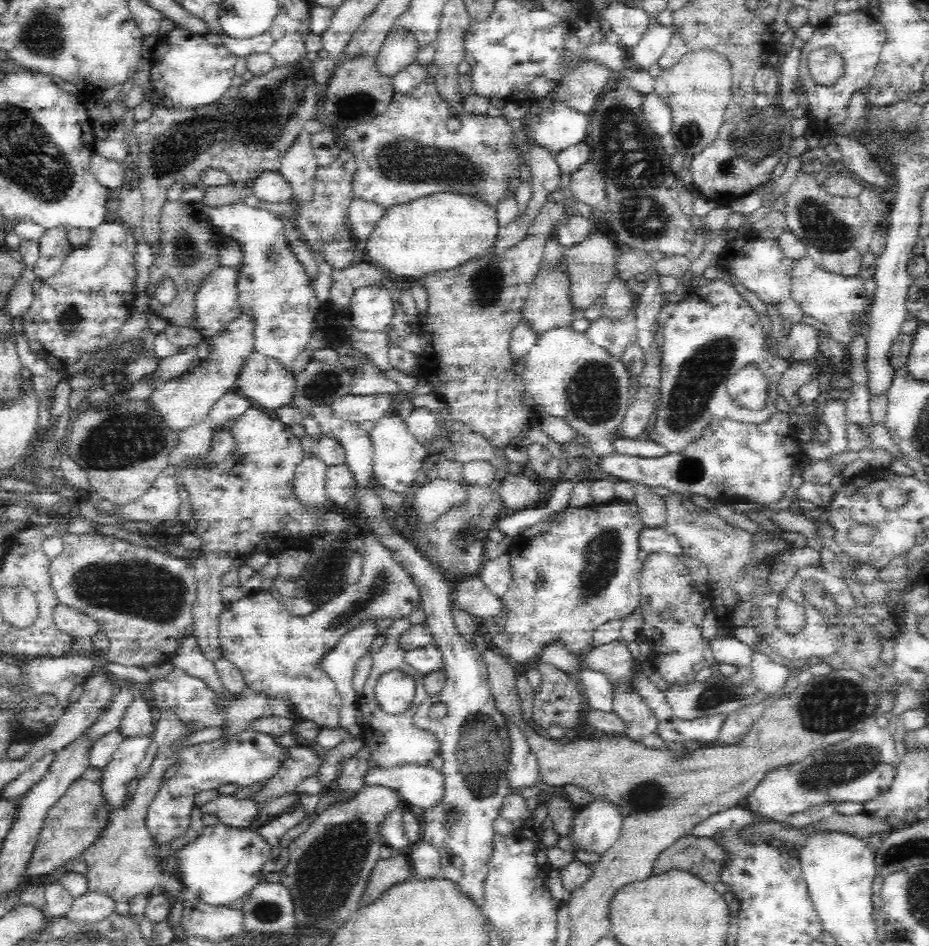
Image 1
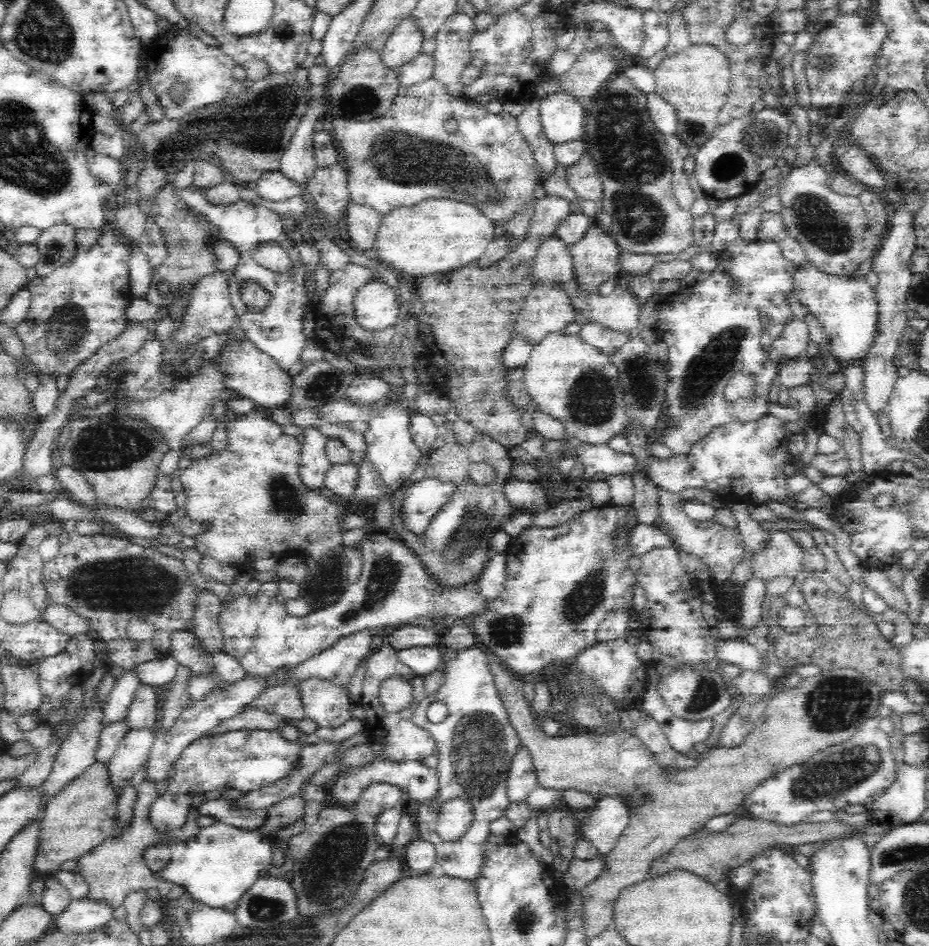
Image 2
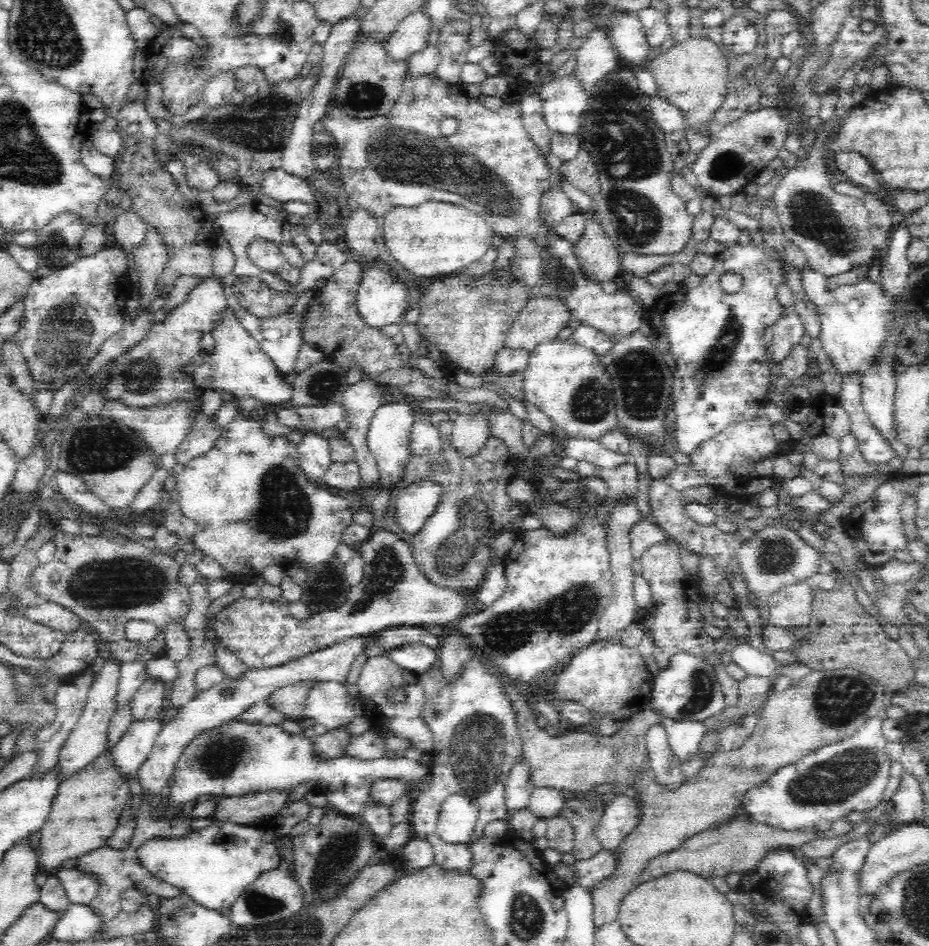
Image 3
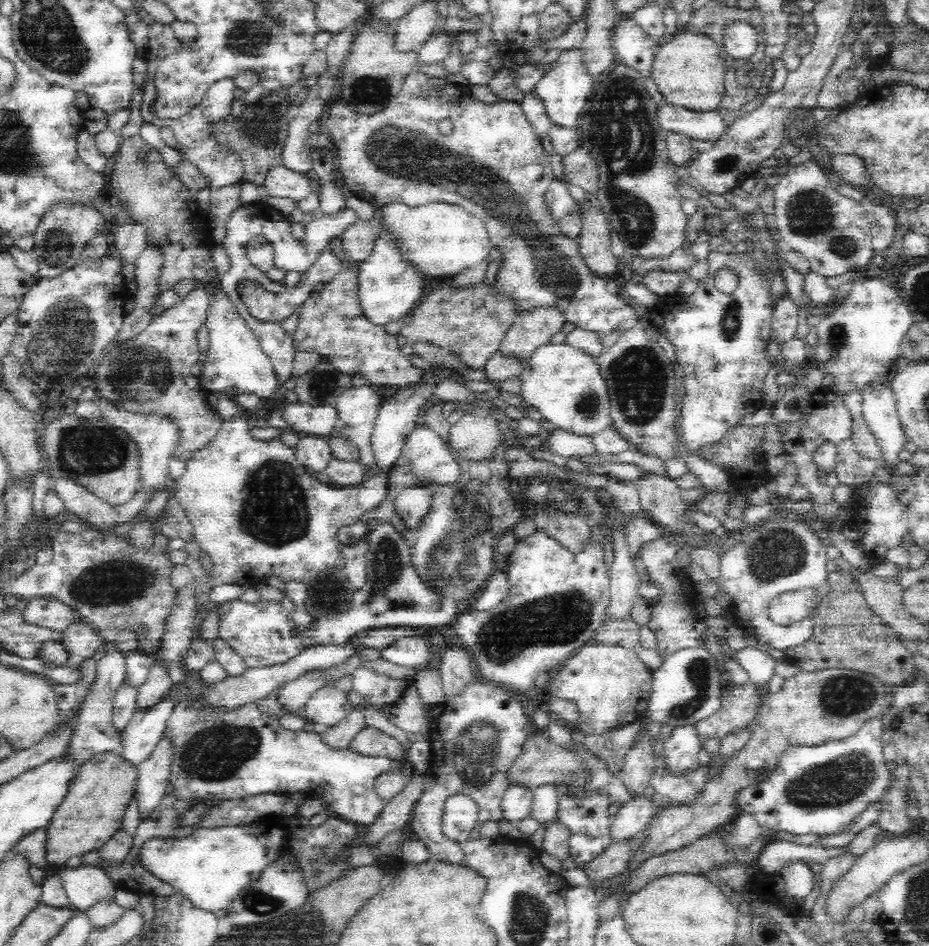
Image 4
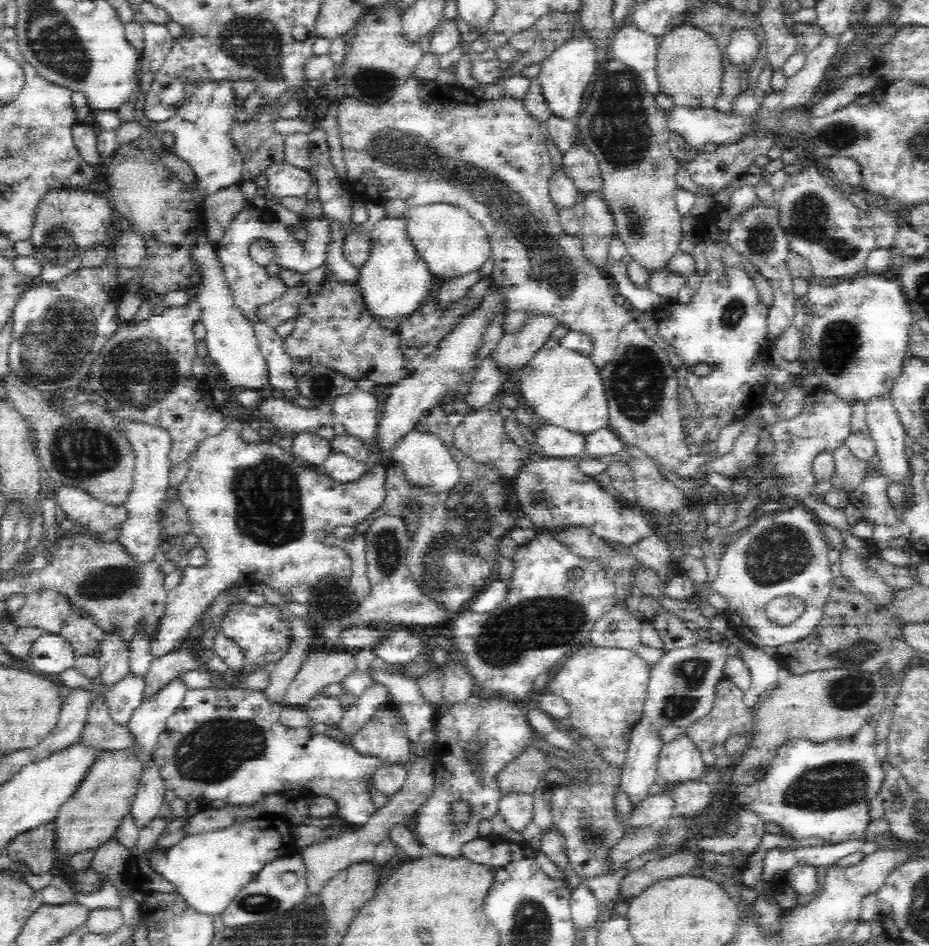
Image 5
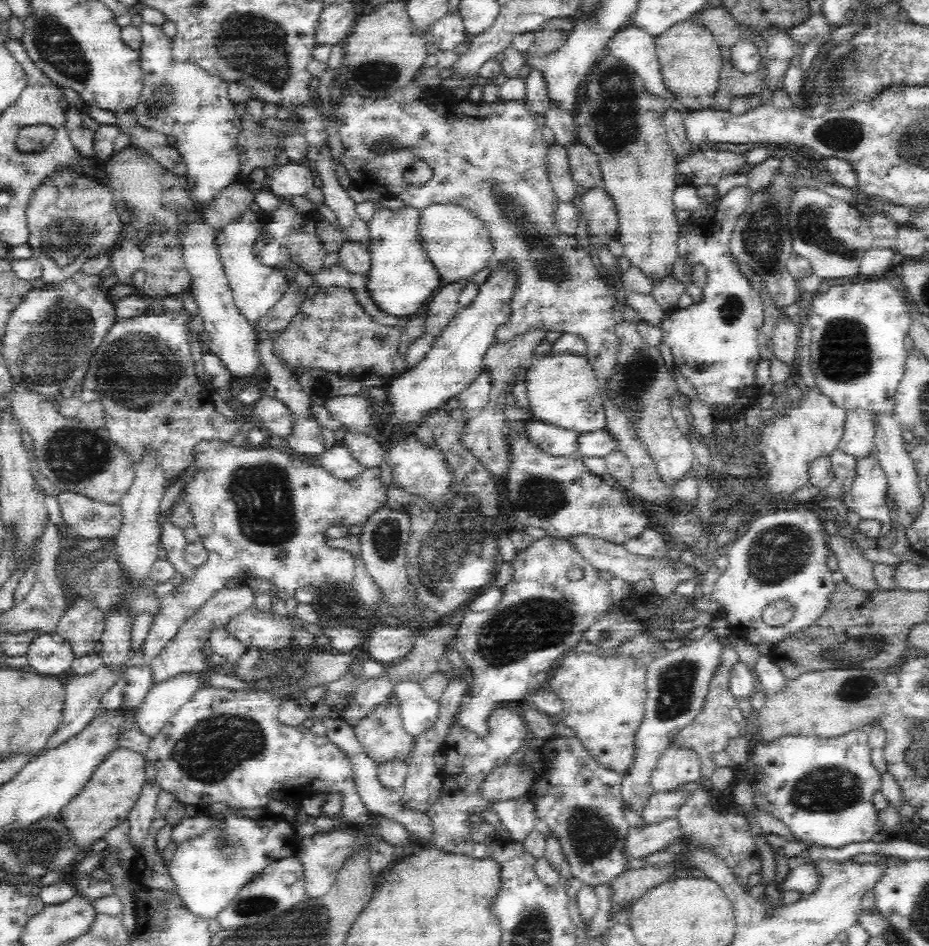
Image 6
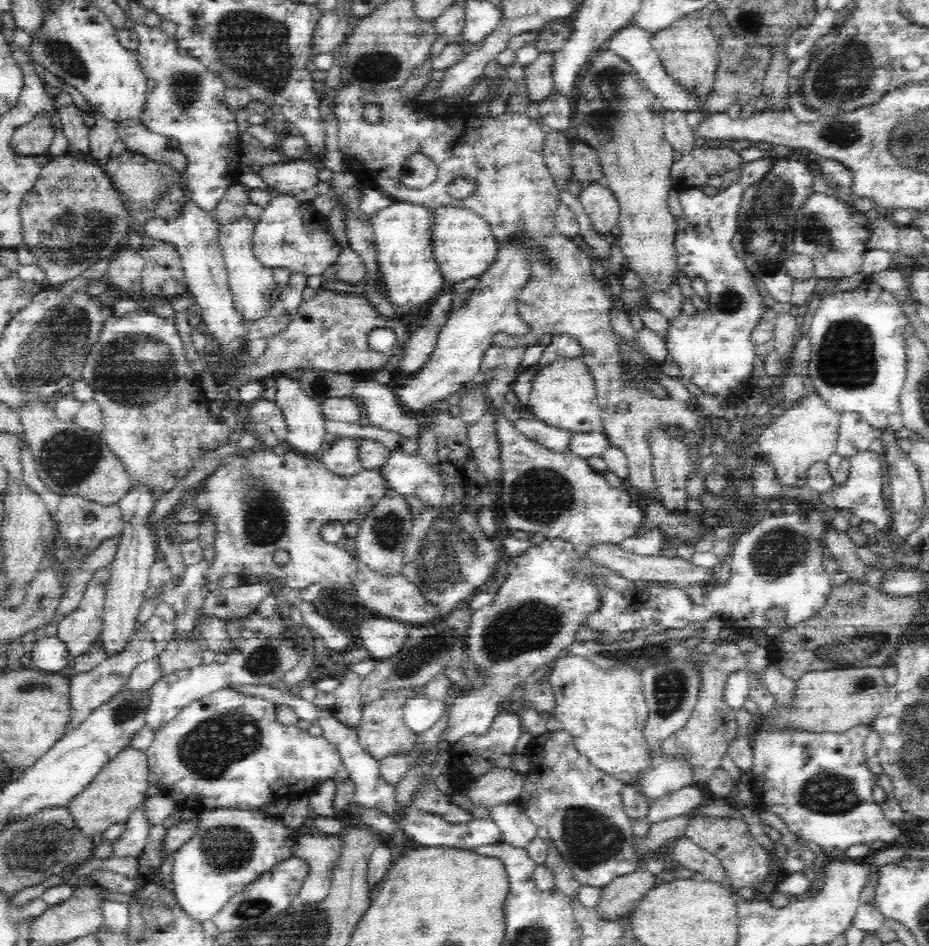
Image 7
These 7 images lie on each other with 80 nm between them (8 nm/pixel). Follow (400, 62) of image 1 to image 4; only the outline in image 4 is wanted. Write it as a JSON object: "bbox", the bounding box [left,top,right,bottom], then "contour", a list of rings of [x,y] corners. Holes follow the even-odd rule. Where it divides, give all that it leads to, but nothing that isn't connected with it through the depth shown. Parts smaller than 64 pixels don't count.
{"bbox":[394,2,437,51],"contour":[[[436,2],[416,6],[395,28],[394,51],[418,51],[437,30]]]}

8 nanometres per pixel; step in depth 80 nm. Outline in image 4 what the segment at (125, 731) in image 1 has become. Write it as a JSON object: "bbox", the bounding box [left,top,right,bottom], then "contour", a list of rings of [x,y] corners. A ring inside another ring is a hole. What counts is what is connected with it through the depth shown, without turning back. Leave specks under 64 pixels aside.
{"bbox":[137,661,173,712],"contour":[[[156,661],[150,669],[146,682],[137,688],[137,712],[146,712],[150,708],[155,708],[156,704],[169,694],[172,686],[173,683],[165,671],[165,661]]]}

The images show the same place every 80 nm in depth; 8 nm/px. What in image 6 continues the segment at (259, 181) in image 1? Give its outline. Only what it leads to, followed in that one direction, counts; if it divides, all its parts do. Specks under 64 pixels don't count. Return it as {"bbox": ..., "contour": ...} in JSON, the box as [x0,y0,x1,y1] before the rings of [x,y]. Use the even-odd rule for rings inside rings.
{"bbox":[264,163,315,199],"contour":[[[288,163],[282,166],[270,165],[264,170],[264,184],[272,194],[280,199],[289,199],[292,196],[304,196],[313,188],[315,175],[304,165]]]}

